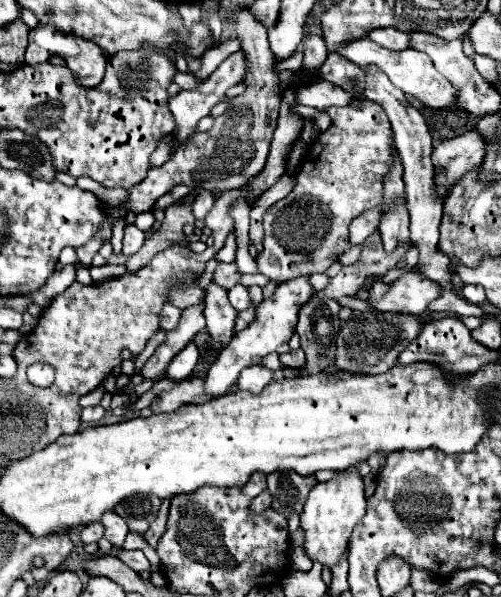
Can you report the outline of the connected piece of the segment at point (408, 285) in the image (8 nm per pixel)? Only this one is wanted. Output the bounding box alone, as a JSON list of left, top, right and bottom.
[368,272,442,314]

